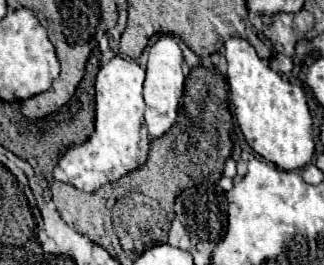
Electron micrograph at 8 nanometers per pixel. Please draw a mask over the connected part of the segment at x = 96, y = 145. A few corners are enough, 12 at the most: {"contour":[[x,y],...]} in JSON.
{"contour":[[144,70],[96,74],[96,130],[58,166],[94,192],[148,158]]}

